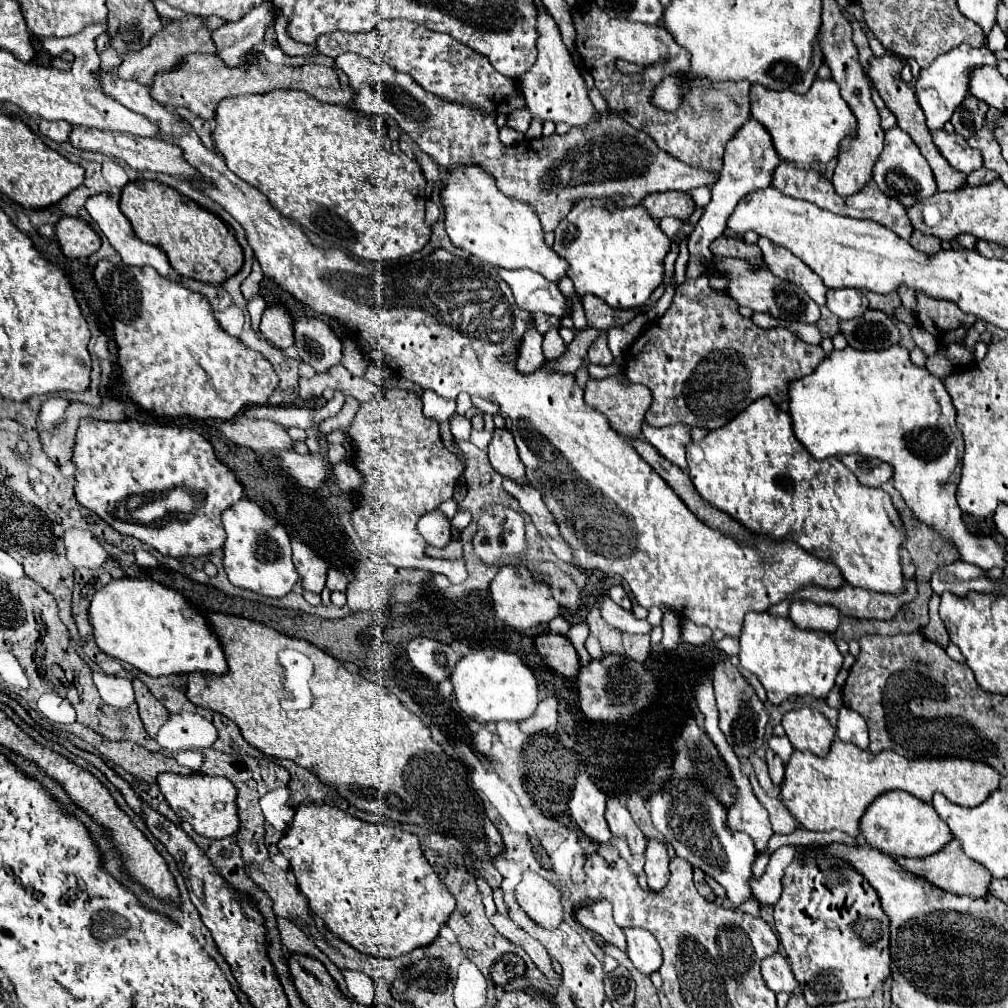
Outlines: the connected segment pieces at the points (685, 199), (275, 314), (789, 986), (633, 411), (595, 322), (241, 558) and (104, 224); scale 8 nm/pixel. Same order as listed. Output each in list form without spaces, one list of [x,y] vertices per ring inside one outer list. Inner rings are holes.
[[[666,191],[666,193],[648,195],[642,201],[642,205],[648,209],[648,213],[654,219],[676,217],[680,221],[686,221],[696,209],[694,199],[688,193],[684,193],[684,191]]]
[[[270,305],[260,319],[260,333],[280,349],[294,345],[294,319],[282,305]]]
[[[770,955],[766,959],[762,959],[760,963],[762,969],[762,977],[766,981],[766,985],[774,991],[774,993],[794,993],[798,989],[798,981],[792,975],[792,969],[788,965],[788,959],[782,955]]]
[[[604,377],[604,379],[592,379],[586,383],[584,389],[584,399],[590,407],[598,407],[600,413],[604,413],[612,425],[614,431],[618,431],[624,437],[638,437],[640,435],[640,427],[644,421],[644,415],[652,403],[652,395],[644,385],[636,385],[630,383],[622,377]]]
[[[584,295],[582,305],[584,305],[584,311],[586,311],[588,325],[596,327],[596,329],[608,329],[608,327],[616,327],[616,325],[626,325],[628,321],[632,321],[642,311],[642,307],[638,307],[634,311],[612,309],[608,303],[604,303],[602,299],[598,299],[594,295]]]
[[[242,497],[222,511],[222,525],[226,531],[222,561],[226,575],[234,585],[266,597],[284,597],[296,587],[298,571],[292,563],[290,537],[276,519],[266,515],[254,501]]]
[[[94,195],[94,197],[90,197],[88,201],[86,201],[86,209],[88,209],[88,213],[90,213],[90,217],[98,223],[98,227],[102,229],[102,233],[106,235],[106,239],[110,241],[110,245],[120,253],[120,257],[122,257],[122,263],[124,265],[148,265],[148,267],[154,267],[162,277],[168,277],[170,275],[170,263],[168,263],[168,257],[166,257],[166,253],[160,249],[160,247],[154,247],[154,245],[150,245],[150,243],[144,243],[144,241],[140,241],[136,235],[134,235],[134,231],[132,231],[132,227],[130,227],[130,221],[122,215],[122,211],[120,211],[120,207],[118,207],[118,203],[114,201],[114,199],[110,199],[110,195]]]

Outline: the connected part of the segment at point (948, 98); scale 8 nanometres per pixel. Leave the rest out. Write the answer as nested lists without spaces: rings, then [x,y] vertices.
[[[970,45],[954,47],[952,51],[940,55],[934,59],[934,63],[928,69],[920,71],[920,79],[916,81],[916,97],[918,103],[926,115],[926,123],[930,129],[942,129],[946,121],[950,121],[952,113],[958,109],[958,105],[966,99],[968,91],[968,75],[978,65],[994,65],[996,67],[996,55],[988,51],[986,47],[974,49]]]

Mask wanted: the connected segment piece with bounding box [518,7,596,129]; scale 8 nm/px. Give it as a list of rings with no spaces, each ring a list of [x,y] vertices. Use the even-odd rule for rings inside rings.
[[[538,7],[536,29],[538,29],[538,43],[536,43],[538,59],[536,59],[534,67],[530,71],[526,71],[526,75],[522,75],[522,79],[518,79],[518,87],[526,99],[526,107],[538,119],[550,119],[554,123],[564,121],[572,127],[582,129],[588,121],[592,121],[596,117],[594,115],[596,109],[594,109],[592,101],[588,99],[588,89],[580,77],[578,67],[572,63],[570,51],[562,43],[558,25],[550,17],[550,13],[546,13],[542,7]]]

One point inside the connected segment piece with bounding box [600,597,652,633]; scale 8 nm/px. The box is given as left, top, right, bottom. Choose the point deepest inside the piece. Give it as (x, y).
(613, 615)

